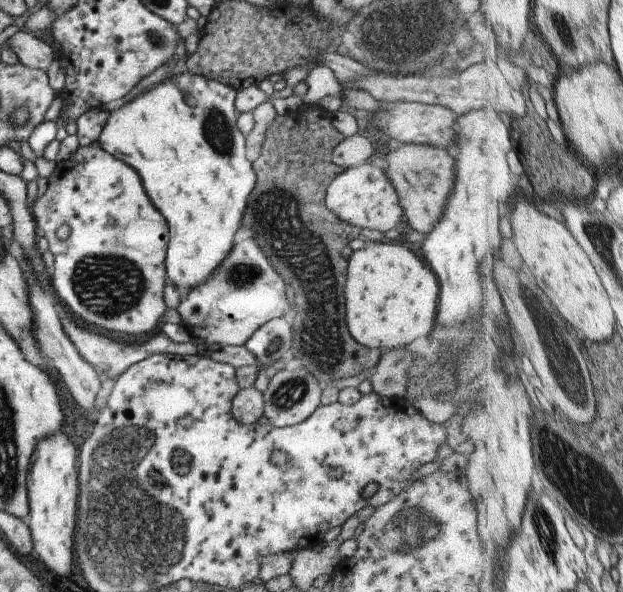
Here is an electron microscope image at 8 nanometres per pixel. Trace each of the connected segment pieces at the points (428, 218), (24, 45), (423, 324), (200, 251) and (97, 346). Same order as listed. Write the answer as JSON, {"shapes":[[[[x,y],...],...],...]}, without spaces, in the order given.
{"shapes":[[[[392,143],[385,156],[388,164],[385,170],[386,178],[396,190],[410,228],[428,234],[442,218],[446,200],[452,192],[456,176],[453,153],[445,147],[433,147],[428,144]]],[[[19,31],[8,38],[4,44],[10,44],[16,52],[19,62],[33,69],[48,70],[56,59],[55,48],[39,40],[31,32]]],[[[403,241],[369,242],[362,250],[350,251],[348,280],[345,282],[345,316],[350,336],[370,350],[380,352],[379,358],[398,348],[406,348],[417,338],[431,336],[434,320],[437,320],[440,286],[438,279],[423,261],[417,249],[408,250]]],[[[184,72],[165,78],[125,104],[110,106],[110,116],[99,136],[100,146],[108,154],[136,169],[146,194],[168,222],[170,240],[164,264],[167,280],[178,290],[192,290],[210,280],[232,252],[234,234],[256,184],[256,173],[246,157],[247,137],[236,125],[236,94],[237,90],[217,80]]],[[[60,309],[60,320],[62,320],[62,326],[64,326],[64,332],[66,336],[70,338],[70,342],[74,343],[78,354],[91,364],[97,372],[102,376],[103,380],[108,378],[118,378],[129,366],[138,362],[140,359],[150,356],[150,354],[162,354],[171,353],[176,355],[198,355],[197,343],[189,341],[187,343],[174,343],[164,333],[156,334],[146,342],[142,344],[127,344],[125,342],[118,342],[106,335],[89,331],[86,328],[78,326],[71,318],[68,318],[65,313],[62,313]]]]}

